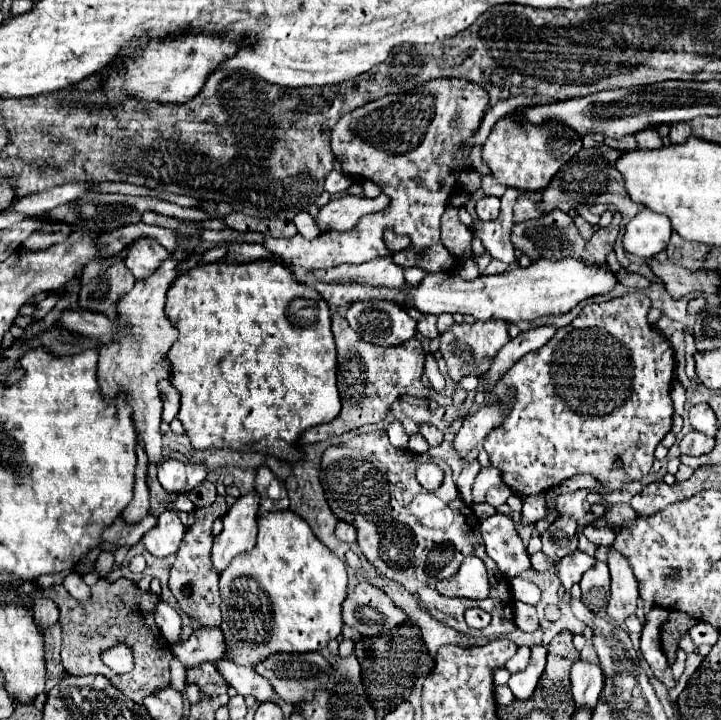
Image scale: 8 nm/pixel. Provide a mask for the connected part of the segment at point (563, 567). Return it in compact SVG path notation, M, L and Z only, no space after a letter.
M575 551L573 555L567 555L563 557L557 565L555 565L555 571L557 571L557 577L559 581L565 585L565 589L571 589L571 585L579 583L581 575L591 569L591 565L595 565L595 559L581 553L581 551Z

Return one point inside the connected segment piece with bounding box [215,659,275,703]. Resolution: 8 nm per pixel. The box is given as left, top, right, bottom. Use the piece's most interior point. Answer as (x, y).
(245, 680)

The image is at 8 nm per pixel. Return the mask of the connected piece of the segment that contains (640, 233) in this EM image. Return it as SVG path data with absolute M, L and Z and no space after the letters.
M645 207L627 223L623 235L623 247L631 255L651 259L667 247L669 237L671 237L669 219Z

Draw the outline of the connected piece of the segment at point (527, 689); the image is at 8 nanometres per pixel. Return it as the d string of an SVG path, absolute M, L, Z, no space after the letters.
M541 643L533 645L531 647L531 661L529 661L529 665L525 669L521 669L521 671L511 675L507 685L509 685L509 689L513 691L513 695L517 699L527 701L533 695L533 691L537 687L537 681L539 681L543 669L545 669L545 655L547 655L547 647L545 645L541 645Z

